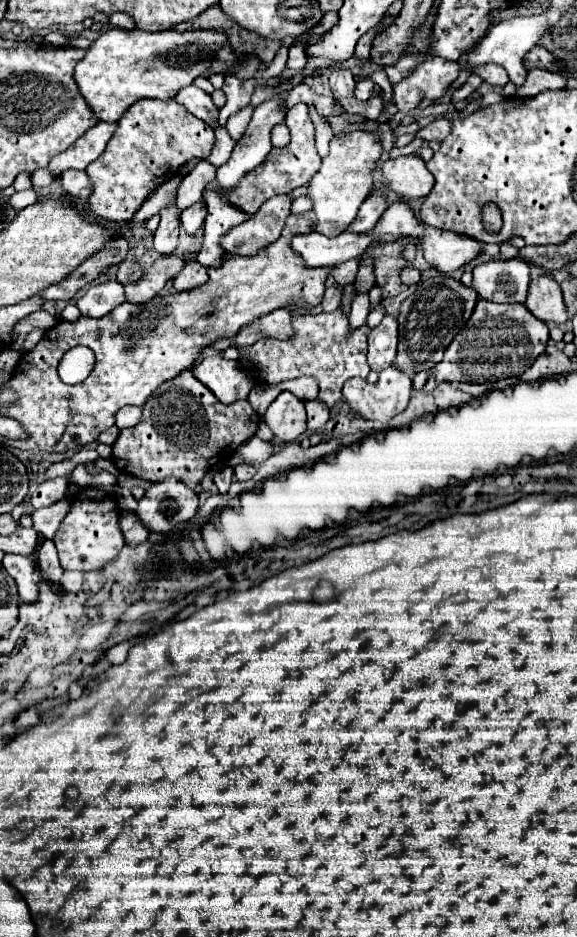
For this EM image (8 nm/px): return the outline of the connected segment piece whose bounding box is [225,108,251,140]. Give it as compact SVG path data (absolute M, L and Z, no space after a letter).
M245 108L243 112L239 112L239 114L235 114L227 120L225 128L227 128L227 132L231 134L233 140L239 140L241 134L245 132L245 126L249 124L249 114L251 114L251 108Z

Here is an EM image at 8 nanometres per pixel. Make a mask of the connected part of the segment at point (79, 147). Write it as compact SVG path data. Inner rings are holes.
M105 122L93 126L73 146L69 146L65 152L57 154L57 158L51 158L51 162L47 166L49 172L55 178L59 178L65 170L85 170L89 162L97 160L103 154L115 128L117 128L117 124L105 124Z

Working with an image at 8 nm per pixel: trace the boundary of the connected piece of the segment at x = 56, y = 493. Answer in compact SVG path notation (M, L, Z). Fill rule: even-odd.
M53 478L53 480L45 480L41 482L33 496L31 496L31 506L33 508L45 508L51 506L53 502L63 500L67 494L67 480L65 478Z

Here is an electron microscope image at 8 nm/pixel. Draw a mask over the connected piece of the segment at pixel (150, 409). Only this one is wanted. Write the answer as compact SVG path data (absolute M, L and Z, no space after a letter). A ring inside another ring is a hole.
M183 370L151 394L143 406L139 424L121 430L113 444L111 460L123 474L151 482L177 478L193 490L207 470L229 462L237 448L255 436L259 420L259 414L247 400L237 400L225 406L213 398L213 392L209 392L191 370Z

